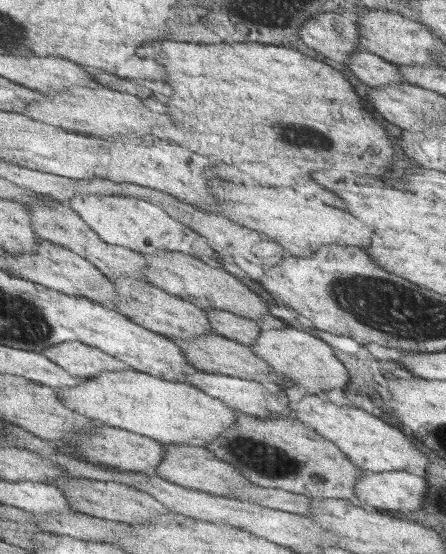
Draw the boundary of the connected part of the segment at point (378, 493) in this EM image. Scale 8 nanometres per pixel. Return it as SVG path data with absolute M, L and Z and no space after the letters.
M367 470L364 476L356 483L356 497L362 503L380 509L395 509L395 511L419 511L425 505L429 495L429 481L419 475L407 471L383 471L381 473Z

